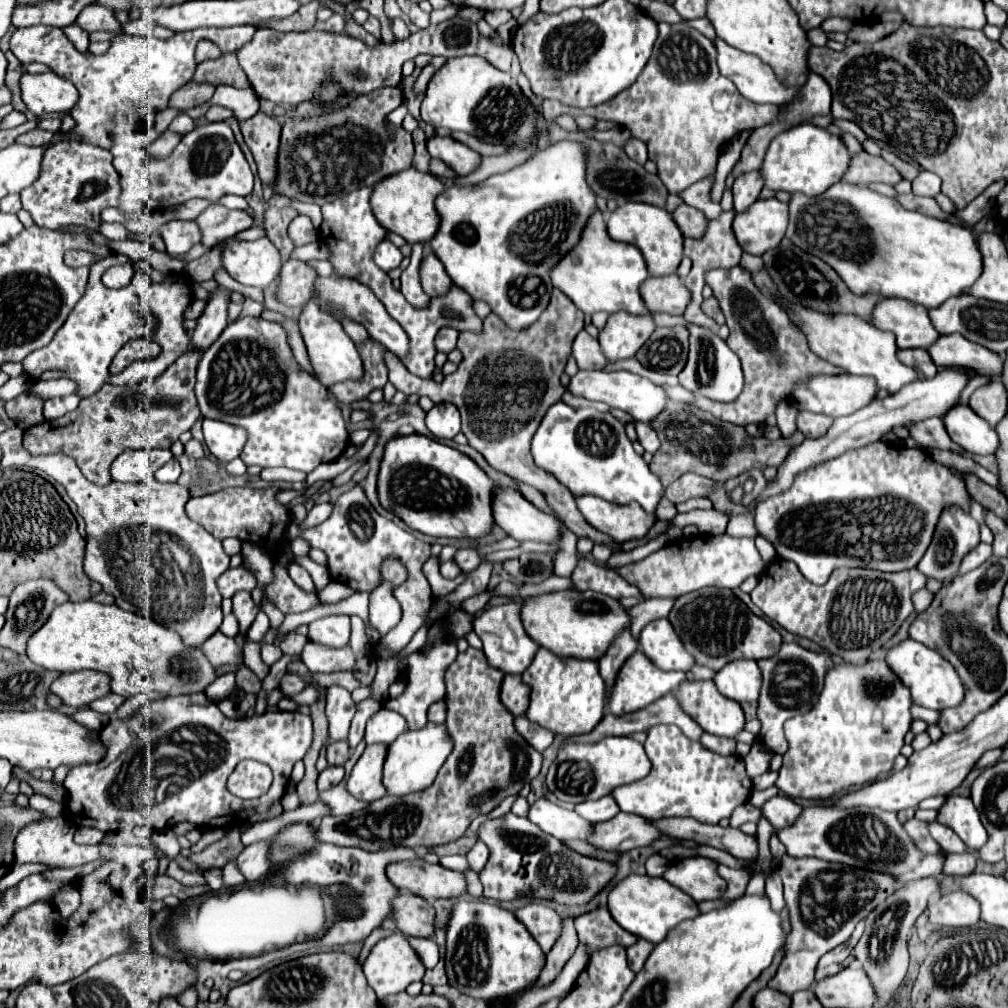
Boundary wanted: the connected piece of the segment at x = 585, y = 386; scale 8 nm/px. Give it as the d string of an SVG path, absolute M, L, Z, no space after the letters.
M579 370L567 390L573 396L583 396L587 400L599 400L599 402L607 402L613 408L621 408L627 414L633 416L633 420L643 420L643 422L651 422L655 416L659 416L663 410L667 410L667 402L669 402L669 394L665 392L665 388L653 384L651 380L637 376L633 372L599 372L599 370Z

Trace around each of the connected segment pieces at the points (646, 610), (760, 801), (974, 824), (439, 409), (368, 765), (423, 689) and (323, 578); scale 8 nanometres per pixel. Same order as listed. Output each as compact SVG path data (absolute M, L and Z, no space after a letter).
M663 598L643 600L641 604L633 606L633 608L631 608L631 616L633 616L635 620L633 620L631 633L634 639L638 641L639 634L647 622L651 622L651 620L655 620L655 618L661 618L661 616L667 616L669 610L671 610L671 606L673 606L673 600L663 600Z
M776 786L768 788L763 791L753 790L751 792L751 797L749 802L753 804L753 806L760 808L769 798L777 795L779 790Z
M949 796L943 808L939 810L937 820L949 828L965 842L967 854L977 856L983 844L987 842L987 832L979 820L979 814L971 802L971 798L965 796Z
M435 404L427 412L427 428L437 438L453 438L461 430L461 418L459 410L453 404Z
M371 744L365 748L363 756L353 766L353 772L345 782L345 786L357 800L369 804L371 800L379 800L385 794L385 788L381 784L385 754L387 754L387 746Z
M427 639L421 650L409 654L409 656L401 656L399 658L399 674L408 678L407 688L401 696L389 698L384 707L405 716L409 730L419 730L419 728L427 726L427 708L445 696L443 674L455 658L457 658L457 645L445 639L439 639L436 642L429 642Z
M299 556L299 558L295 558L295 562L297 562L299 566L303 566L303 568L311 574L311 578L313 578L313 582L315 582L315 588L317 588L317 590L323 590L323 588L329 584L331 576L329 576L329 572L327 572L327 568L325 568L325 566L321 566L321 564L313 562L309 556Z

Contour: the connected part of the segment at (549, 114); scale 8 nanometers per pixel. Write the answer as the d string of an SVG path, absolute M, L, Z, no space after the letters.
M685 22L659 24L659 38L655 42L651 60L643 74L605 104L577 110L559 104L557 100L543 100L543 116L555 122L557 116L569 114L573 118L587 114L597 120L613 120L623 124L641 138L649 148L649 160L657 164L657 176L669 192L681 192L691 184L711 176L717 166L719 148L731 140L741 128L755 130L779 118L781 108L753 104L739 94L735 84L727 80L717 68L717 48L713 40L703 36Z

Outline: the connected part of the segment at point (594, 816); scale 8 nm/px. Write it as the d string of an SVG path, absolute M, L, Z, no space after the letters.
M603 796L603 800L595 800L591 804L577 804L575 812L589 822L605 822L619 812L619 806L613 796Z

